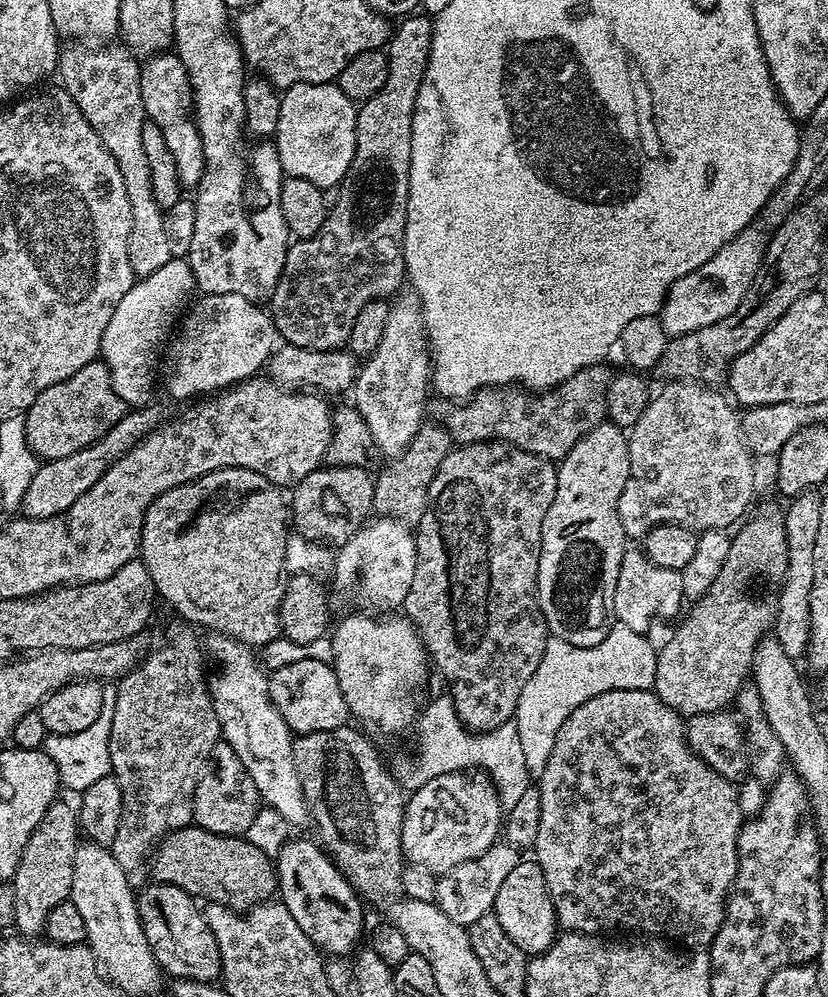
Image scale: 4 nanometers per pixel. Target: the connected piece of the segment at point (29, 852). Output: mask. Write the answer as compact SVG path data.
M64 798L57 799L46 814L42 814L42 822L34 826L34 834L30 834L30 842L26 842L26 850L22 850L16 875L10 881L14 890L14 928L20 931L17 933L21 937L39 937L46 926L46 918L50 918L50 910L54 910L58 902L71 897L74 854L81 840L77 809L73 805L71 808Z

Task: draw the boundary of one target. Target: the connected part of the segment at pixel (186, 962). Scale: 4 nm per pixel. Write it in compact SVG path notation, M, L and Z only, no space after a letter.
M152 882L149 885L149 888L139 889L136 905L146 942L150 942L161 969L172 978L215 981L220 976L220 951L201 905L196 905L197 901L189 892L173 884Z

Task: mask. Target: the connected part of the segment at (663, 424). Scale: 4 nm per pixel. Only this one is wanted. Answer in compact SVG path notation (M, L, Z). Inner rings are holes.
M673 380L665 385L665 388L657 396L655 393L649 399L646 410L642 412L642 418L638 418L638 422L628 432L631 479L636 480L638 486L642 486L642 494L646 494L648 513L656 524L677 524L683 528L690 528L697 534L706 532L709 528L731 529L737 522L745 519L746 513L744 511L751 506L752 495L756 492L756 468L752 465L754 456L748 451L748 444L744 441L744 431L740 429L740 416L738 412L735 412L737 409L730 403L727 395L724 397L720 390L707 384L698 384L694 380Z

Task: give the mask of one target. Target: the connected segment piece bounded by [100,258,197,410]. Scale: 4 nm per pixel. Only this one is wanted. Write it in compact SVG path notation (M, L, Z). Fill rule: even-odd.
M174 258L166 262L162 270L154 270L154 274L137 279L132 288L126 290L122 302L118 302L110 323L106 325L106 334L102 334L100 356L110 369L110 378L118 398L122 398L129 409L135 410L153 403L152 391L158 388L162 349L169 343L177 327L182 312L180 307L184 303L187 305L193 299L192 292L196 291L196 279L187 259Z

